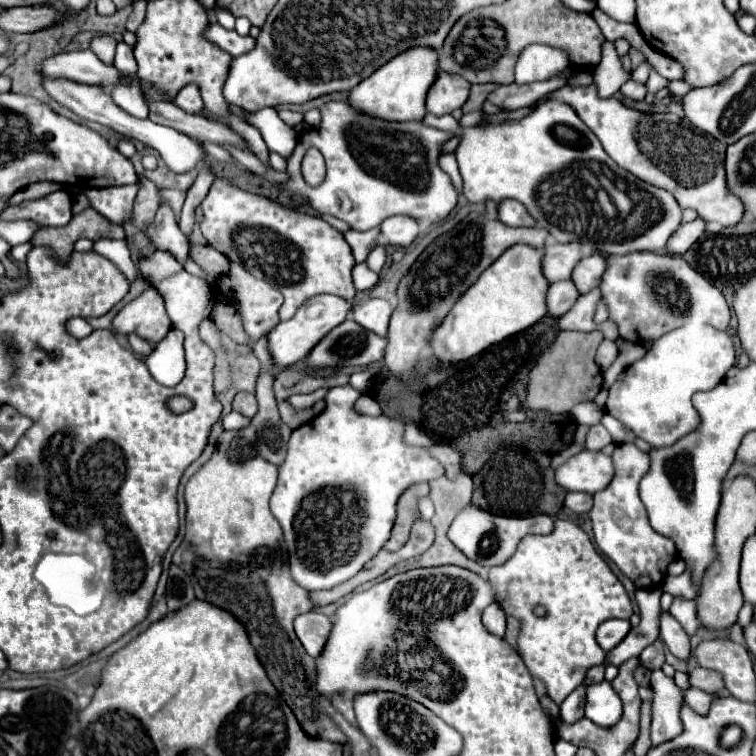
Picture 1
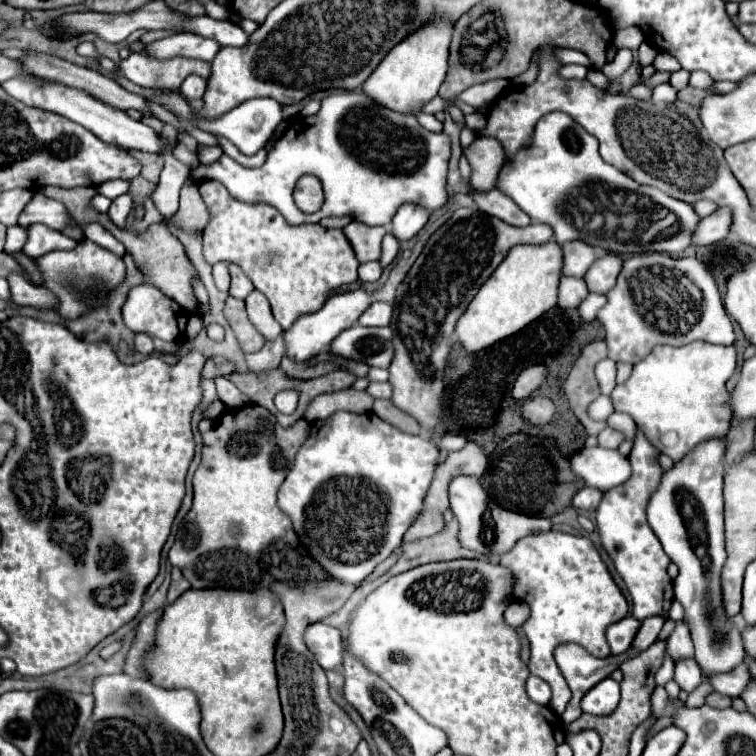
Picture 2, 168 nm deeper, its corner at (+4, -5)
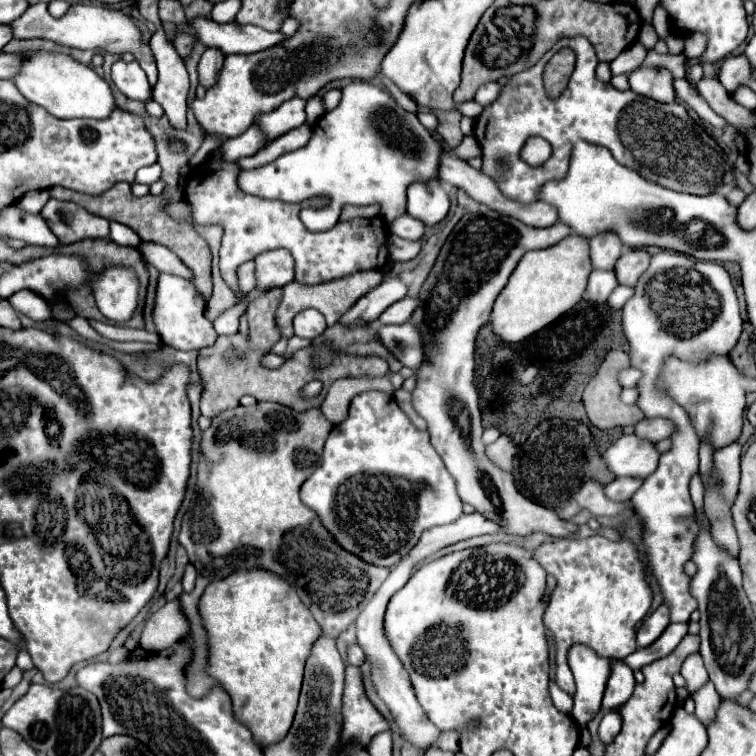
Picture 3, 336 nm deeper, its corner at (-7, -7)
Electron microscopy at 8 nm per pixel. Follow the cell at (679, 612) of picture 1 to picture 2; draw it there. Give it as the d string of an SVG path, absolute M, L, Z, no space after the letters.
M677 622L671 638L667 640L667 654L679 662L685 658L693 658L693 642L689 636L689 628L685 626L685 622Z

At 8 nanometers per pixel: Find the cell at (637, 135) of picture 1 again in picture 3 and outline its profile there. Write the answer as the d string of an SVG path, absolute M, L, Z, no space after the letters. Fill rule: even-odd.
M562 38L536 66L512 76L504 86L500 100L492 102L478 116L474 136L484 152L482 172L498 184L504 196L524 204L536 202L536 188L540 188L544 180L564 176L569 166L572 142L577 136L606 146L622 166L628 166L642 178L676 192L706 196L716 192L718 184L734 184L734 168L726 162L724 150L688 116L682 104L660 104L638 96L632 90L620 92L612 84L596 80L596 64L598 58L586 38ZM566 46L576 54L576 68L566 90L558 98L550 98L544 92L542 70L552 54ZM530 136L542 136L552 146L552 156L536 168L520 158L524 142ZM500 160L506 162L506 170L498 168Z

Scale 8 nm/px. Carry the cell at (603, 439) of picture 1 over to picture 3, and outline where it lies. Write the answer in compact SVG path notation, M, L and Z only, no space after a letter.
M654 418L654 420L640 420L634 424L634 436L650 442L658 442L662 438L668 438L672 434L672 424L664 418Z

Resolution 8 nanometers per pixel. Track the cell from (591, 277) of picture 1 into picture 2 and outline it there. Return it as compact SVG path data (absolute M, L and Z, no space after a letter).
M613 252L601 254L585 274L585 282L589 290L599 292L599 294L609 292L615 286L621 266L623 266L623 258L619 254L613 254Z

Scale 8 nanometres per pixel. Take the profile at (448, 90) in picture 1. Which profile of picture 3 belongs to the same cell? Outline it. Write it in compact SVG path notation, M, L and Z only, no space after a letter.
M490 82L490 84L484 84L478 92L476 92L476 102L480 104L480 106L488 106L488 104L492 104L498 96L500 96L500 92L502 92L502 84L498 84L498 82Z

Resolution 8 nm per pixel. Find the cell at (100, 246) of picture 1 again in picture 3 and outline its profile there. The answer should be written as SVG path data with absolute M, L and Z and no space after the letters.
M110 222L110 240L116 242L118 246L132 246L132 248L140 246L140 238L136 236L136 232L118 222Z

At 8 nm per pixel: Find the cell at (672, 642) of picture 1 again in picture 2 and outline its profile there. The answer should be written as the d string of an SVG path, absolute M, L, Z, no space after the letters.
M681 660L675 664L675 678L673 680L681 686L681 690L693 692L703 682L703 676L701 676L701 670L695 660Z

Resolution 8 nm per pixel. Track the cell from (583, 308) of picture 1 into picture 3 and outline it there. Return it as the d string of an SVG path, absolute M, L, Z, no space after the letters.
M618 286L610 296L608 296L608 306L614 308L614 310L620 310L626 300L632 296L632 288L624 288L624 286Z

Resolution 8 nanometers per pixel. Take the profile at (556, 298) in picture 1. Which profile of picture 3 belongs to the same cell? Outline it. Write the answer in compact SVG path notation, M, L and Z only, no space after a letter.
M592 270L590 278L588 278L584 300L606 302L606 298L610 296L610 292L616 286L618 286L618 282L616 282L616 276L614 276L612 270L608 270L608 272L604 272L604 270Z

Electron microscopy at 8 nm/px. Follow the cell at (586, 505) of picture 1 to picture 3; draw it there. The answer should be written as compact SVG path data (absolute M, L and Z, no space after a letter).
M616 478L610 484L604 486L604 492L610 500L614 502L626 502L630 500L630 496L636 492L636 488L640 488L640 480L628 480L628 478Z

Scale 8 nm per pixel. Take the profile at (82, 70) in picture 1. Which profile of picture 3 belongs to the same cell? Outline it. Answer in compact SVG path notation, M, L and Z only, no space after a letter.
M292 98L292 100L284 102L284 104L280 104L272 112L258 114L256 120L254 120L254 126L260 128L260 132L264 136L264 146L270 144L270 142L274 142L284 132L302 126L304 120L306 120L304 106L306 106L306 100Z

